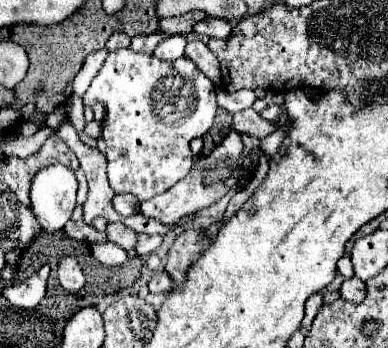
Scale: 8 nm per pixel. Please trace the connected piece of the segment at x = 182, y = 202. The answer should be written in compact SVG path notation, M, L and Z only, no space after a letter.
M231 131L215 149L213 153L209 153L207 157L199 157L189 175L183 177L177 185L173 185L171 189L167 189L163 195L159 197L153 197L149 201L143 201L141 203L141 213L145 217L153 217L165 225L173 225L177 223L179 219L203 209L203 207L209 207L211 203L219 201L237 181L245 181L245 177L241 175L241 171L237 169L237 159L241 157L241 151L243 151L243 143L241 143L241 135L237 131Z

